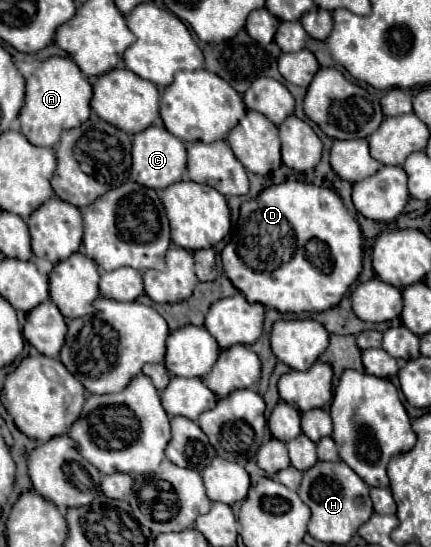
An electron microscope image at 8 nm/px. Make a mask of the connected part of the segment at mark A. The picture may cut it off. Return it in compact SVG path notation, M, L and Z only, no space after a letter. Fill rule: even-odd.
M51 56L27 78L25 104L19 114L21 132L35 146L51 148L59 142L63 130L79 126L89 118L91 98L93 98L93 88L87 76L79 70L79 66L71 58Z

